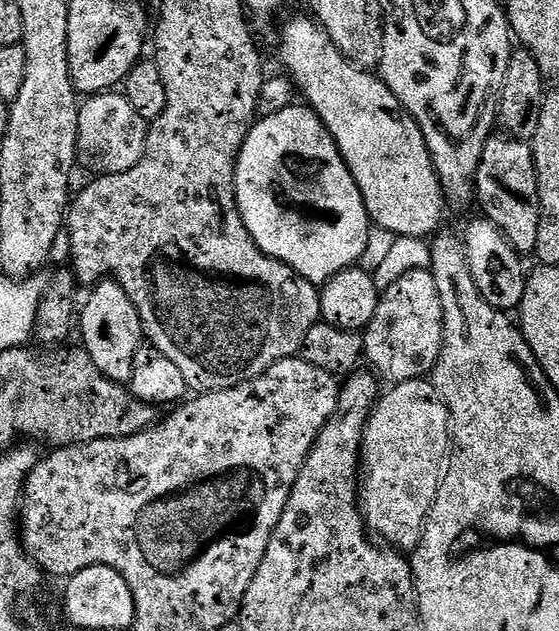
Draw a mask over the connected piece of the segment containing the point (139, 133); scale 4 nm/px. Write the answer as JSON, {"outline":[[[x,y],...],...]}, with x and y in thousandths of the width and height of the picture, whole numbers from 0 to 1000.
{"outline":[[[200,143],[165,151],[143,166],[140,239],[147,246],[150,242],[163,250],[174,250],[182,274],[215,276],[234,271],[258,250],[267,206],[267,193],[249,184],[222,147]]]}

